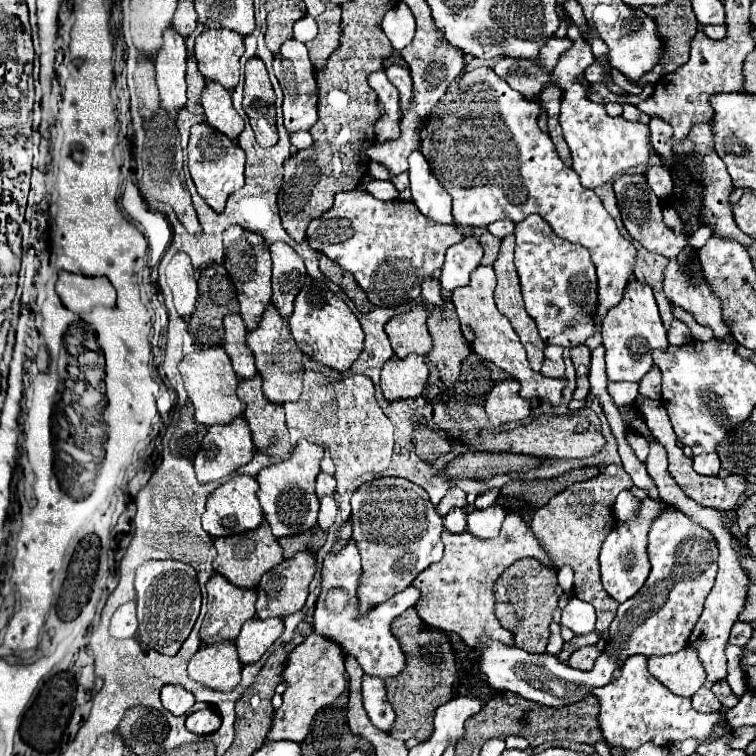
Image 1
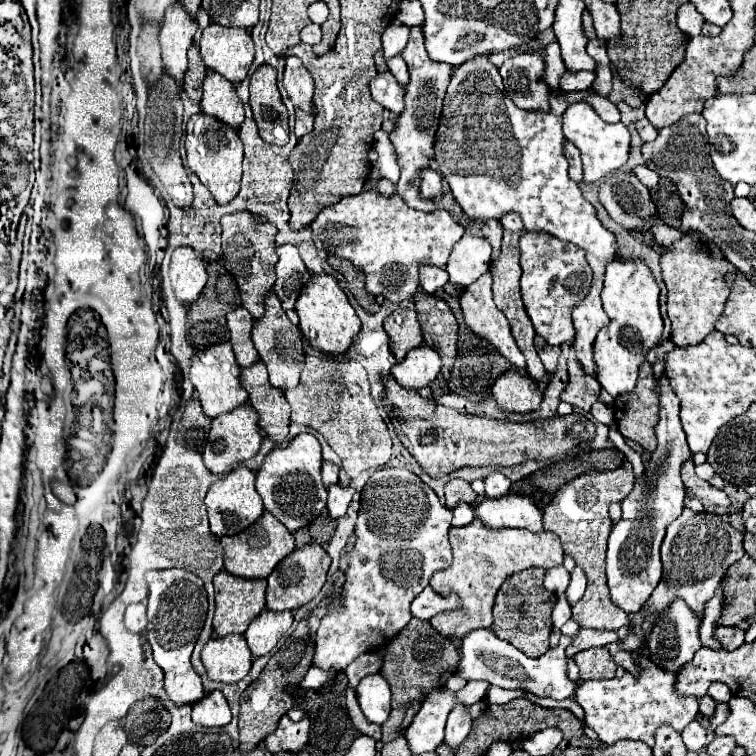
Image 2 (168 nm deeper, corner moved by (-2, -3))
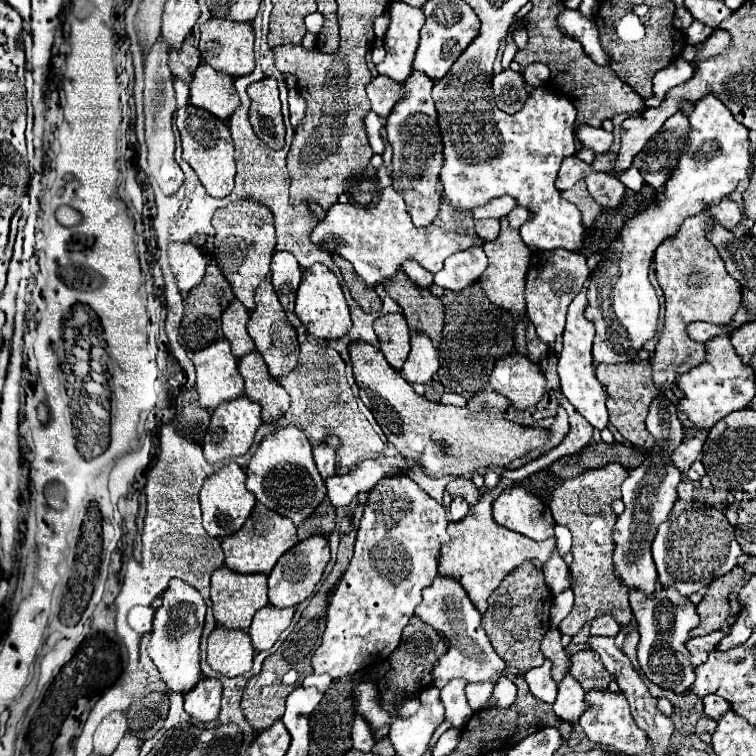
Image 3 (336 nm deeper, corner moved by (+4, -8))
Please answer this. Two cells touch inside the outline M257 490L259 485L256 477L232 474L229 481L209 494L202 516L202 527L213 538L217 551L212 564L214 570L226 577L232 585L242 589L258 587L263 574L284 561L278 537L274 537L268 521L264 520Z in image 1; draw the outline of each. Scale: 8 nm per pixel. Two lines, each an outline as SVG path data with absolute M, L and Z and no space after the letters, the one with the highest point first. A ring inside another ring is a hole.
M232 474L229 481L224 482L220 487L215 489L213 494L209 494L209 498L206 501L205 512L202 516L202 527L211 535L211 538L225 537L230 535L243 534L251 529L256 529L261 522L264 521L264 514L262 512L259 498L257 498L257 490L259 490L259 485L257 483L256 477L251 475L241 475Z
M267 520L261 522L256 529L251 529L243 534L213 538L213 544L217 551L213 560L213 568L226 580L242 589L251 589L259 586L263 574L284 561L283 548L279 544L278 537L274 537Z

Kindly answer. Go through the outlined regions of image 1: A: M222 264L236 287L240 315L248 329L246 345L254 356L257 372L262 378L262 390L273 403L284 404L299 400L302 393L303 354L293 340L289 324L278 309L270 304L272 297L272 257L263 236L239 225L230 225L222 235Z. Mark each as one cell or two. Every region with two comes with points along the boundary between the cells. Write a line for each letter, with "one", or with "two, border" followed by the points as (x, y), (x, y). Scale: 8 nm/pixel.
A: two, border (270, 304), (262, 312), (258, 324), (248, 331)

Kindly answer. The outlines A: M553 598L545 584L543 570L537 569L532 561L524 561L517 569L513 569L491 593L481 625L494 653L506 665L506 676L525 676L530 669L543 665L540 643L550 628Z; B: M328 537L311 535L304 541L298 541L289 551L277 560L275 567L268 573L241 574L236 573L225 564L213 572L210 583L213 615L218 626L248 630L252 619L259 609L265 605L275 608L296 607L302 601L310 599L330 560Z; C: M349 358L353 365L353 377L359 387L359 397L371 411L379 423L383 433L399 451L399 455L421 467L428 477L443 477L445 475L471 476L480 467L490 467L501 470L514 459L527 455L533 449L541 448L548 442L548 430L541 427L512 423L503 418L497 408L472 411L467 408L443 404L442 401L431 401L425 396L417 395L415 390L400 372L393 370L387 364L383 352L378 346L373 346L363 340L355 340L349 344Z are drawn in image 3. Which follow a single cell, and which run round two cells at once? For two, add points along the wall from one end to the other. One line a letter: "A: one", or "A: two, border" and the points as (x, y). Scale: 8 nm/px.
A: one
B: two, border (268, 574), (267, 596), (269, 603)
C: one

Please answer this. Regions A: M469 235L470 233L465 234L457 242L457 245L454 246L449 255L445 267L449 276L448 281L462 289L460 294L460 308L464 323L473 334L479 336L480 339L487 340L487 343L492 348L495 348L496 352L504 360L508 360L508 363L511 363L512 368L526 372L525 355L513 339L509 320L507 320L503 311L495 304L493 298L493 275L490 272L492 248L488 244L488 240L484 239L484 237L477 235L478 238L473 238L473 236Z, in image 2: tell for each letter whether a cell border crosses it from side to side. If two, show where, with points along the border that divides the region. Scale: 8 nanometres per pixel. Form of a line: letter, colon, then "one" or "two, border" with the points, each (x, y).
A: two, border (489, 269), (475, 279), (462, 289)

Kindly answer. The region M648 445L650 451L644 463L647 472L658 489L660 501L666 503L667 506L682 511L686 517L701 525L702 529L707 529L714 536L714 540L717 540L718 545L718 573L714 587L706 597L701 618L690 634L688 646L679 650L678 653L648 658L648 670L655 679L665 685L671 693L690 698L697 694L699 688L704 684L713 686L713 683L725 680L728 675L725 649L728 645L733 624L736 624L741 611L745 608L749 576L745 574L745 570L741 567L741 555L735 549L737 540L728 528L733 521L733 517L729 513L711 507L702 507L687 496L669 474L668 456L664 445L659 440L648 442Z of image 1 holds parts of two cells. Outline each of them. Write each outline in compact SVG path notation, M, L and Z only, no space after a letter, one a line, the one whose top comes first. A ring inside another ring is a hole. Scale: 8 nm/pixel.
M659 440L648 442L650 451L648 452L645 466L653 482L659 492L660 501L666 503L667 506L674 507L682 511L686 517L692 519L701 525L702 529L707 529L709 533L717 540L718 545L718 573L714 582L714 587L707 595L701 618L697 621L693 631L690 634L688 646L694 647L701 659L703 668L706 671L706 684L713 686L713 683L725 680L727 677L727 659L725 657L726 645L730 632L732 632L733 624L740 617L741 611L745 608L745 602L748 595L749 576L745 574L745 570L741 567L741 555L735 549L737 540L729 531L729 524L733 521L733 517L729 513L712 509L711 507L702 507L693 501L682 491L668 470L668 456L664 445Z
M686 646L678 653L648 658L648 670L671 693L693 697L706 684L706 671L694 647Z

